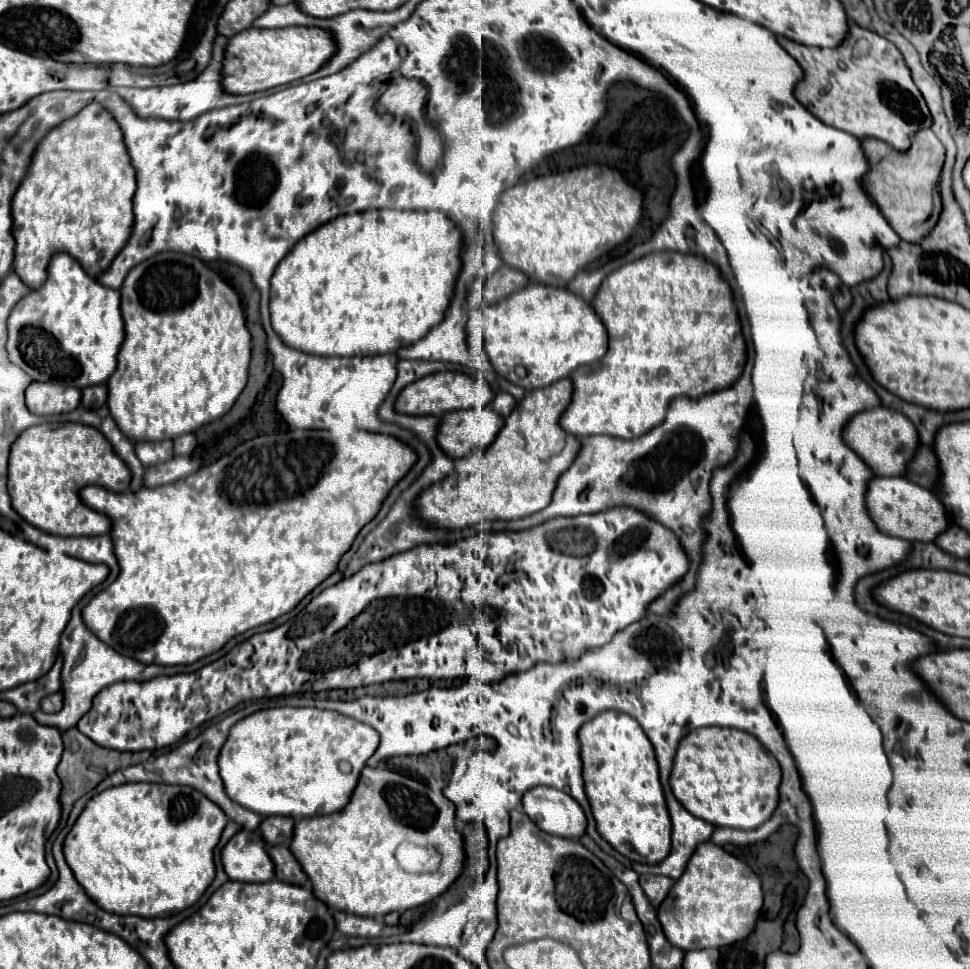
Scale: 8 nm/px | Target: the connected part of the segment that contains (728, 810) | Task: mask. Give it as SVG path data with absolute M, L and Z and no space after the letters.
M697 728L689 732L677 748L669 776L673 796L687 812L713 826L729 826L739 830L753 830L773 814L779 798L779 782L781 770L775 756L755 736L735 728Z

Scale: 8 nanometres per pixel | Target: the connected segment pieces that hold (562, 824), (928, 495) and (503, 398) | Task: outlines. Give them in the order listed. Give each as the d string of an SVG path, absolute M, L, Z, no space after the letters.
M531 788L523 794L521 804L523 812L547 834L565 838L581 838L585 834L587 818L581 806L561 790Z
M871 478L869 488L865 492L865 506L869 510L871 520L883 534L903 538L903 540L919 540L919 542L933 542L947 526L947 514L933 492L921 488L907 478Z
M497 394L497 396L493 398L491 406L493 406L493 410L495 410L499 416L507 418L509 412L513 410L513 406L515 406L515 400L513 400L513 396L509 396L509 394Z

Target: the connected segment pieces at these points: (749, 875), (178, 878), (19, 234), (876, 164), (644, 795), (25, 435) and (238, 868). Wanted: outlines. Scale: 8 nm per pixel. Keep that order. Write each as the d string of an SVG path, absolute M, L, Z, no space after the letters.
M701 842L687 868L659 904L657 918L665 938L681 948L719 948L747 938L761 910L761 882L739 858L727 854L713 842Z
M121 784L93 796L65 838L63 852L75 880L87 896L105 912L133 914L143 918L173 916L195 904L215 878L213 848L227 824L227 816L189 786L167 784Z
M97 102L85 106L75 116L63 120L59 126L51 128L47 136L39 142L33 152L31 164L25 178L21 180L13 200L13 238L15 238L15 260L13 270L31 290L37 290L47 278L49 258L57 252L71 254L89 276L99 276L101 262L103 270L109 268L109 262L125 246L131 226L133 226L133 194L135 194L135 170L131 166L123 132L113 116L101 108Z
M919 130L913 134L911 146L903 152L873 138L863 138L861 148L869 162L869 170L861 180L863 190L879 206L901 240L919 242L923 234L927 234L935 226L941 212L941 198L937 188L939 172L945 160L941 142L931 130Z
M617 710L601 712L581 726L579 744L585 794L597 822L597 832L619 854L633 862L661 862L671 850L671 820L659 782L653 746L637 720Z
M63 422L63 424L41 424L41 426L31 426L25 432L19 434L19 438L11 446L9 454L9 474L7 474L7 490L11 496L11 506L13 510L25 518L31 526L55 534L55 536L97 536L97 534L107 534L109 532L109 520L103 518L103 514L89 510L81 498L79 490L97 484L103 486L111 492L123 492L127 490L131 480L129 468L125 462L113 452L111 444L105 440L105 436L85 424L77 422Z
M239 830L221 850L221 864L229 880L235 882L269 882L273 864L263 850L265 842L257 832Z

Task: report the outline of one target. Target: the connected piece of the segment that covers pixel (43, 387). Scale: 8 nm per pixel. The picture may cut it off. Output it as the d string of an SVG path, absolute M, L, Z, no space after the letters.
M33 382L25 390L25 404L37 416L51 416L75 410L79 406L79 398L79 390L53 386L51 382Z

